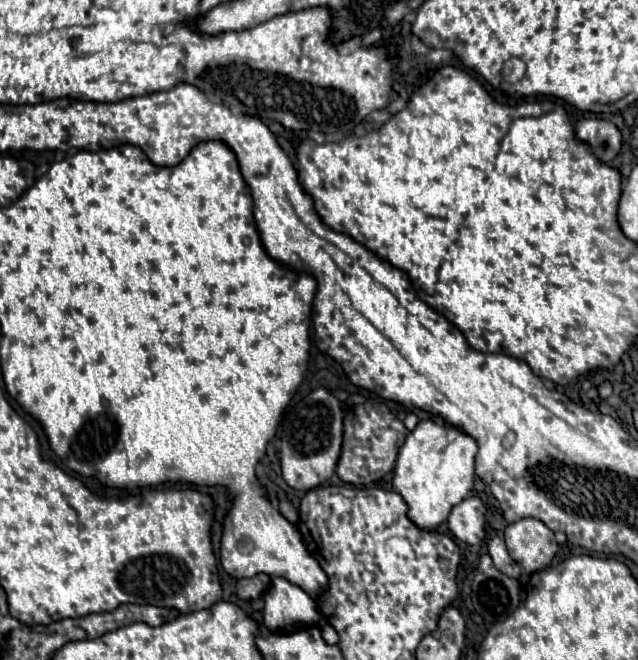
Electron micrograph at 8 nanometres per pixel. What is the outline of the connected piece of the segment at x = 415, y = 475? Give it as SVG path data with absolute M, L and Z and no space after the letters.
M421 421L407 435L393 471L393 487L407 503L407 515L419 529L435 531L449 517L451 509L471 493L475 453L475 439L457 427L441 425L439 421Z

